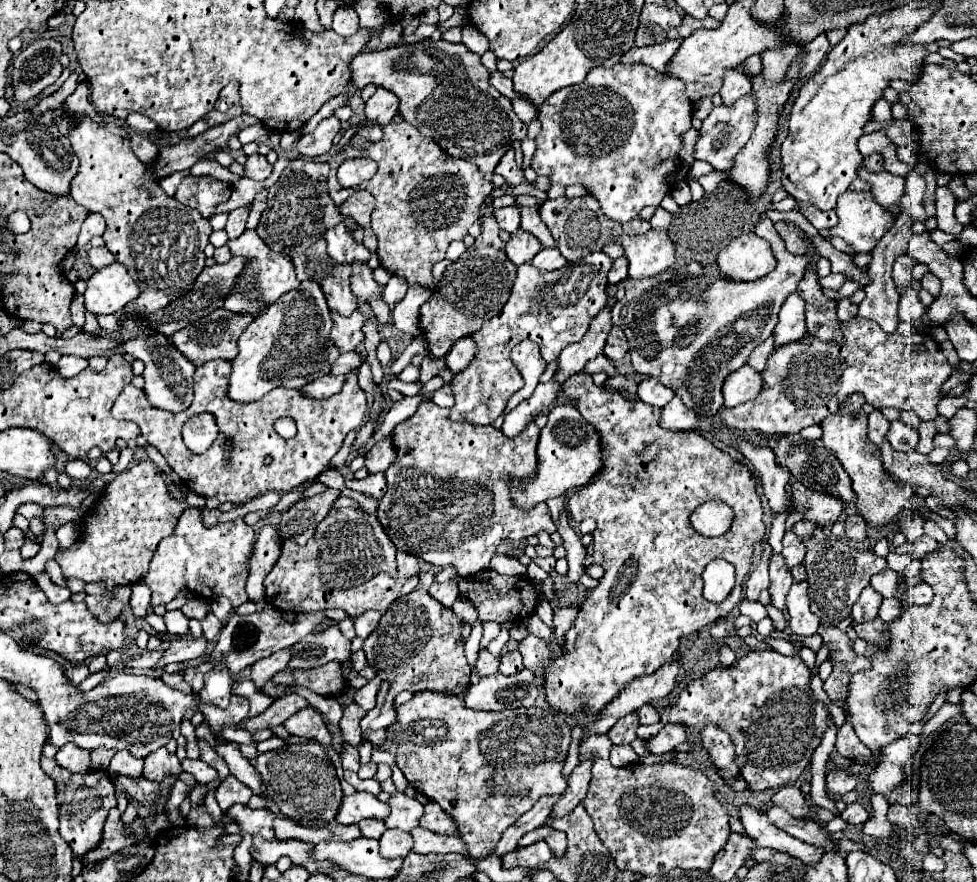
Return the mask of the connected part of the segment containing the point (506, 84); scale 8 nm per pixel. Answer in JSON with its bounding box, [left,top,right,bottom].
[491,71,519,99]

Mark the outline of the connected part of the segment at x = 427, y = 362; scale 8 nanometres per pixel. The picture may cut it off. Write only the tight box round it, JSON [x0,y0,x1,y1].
[419,355,445,383]

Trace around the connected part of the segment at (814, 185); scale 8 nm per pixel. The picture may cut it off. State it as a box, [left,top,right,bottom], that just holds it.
[783,5,941,211]

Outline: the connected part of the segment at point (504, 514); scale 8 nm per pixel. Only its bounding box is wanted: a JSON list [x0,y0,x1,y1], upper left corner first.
[377,401,555,577]

